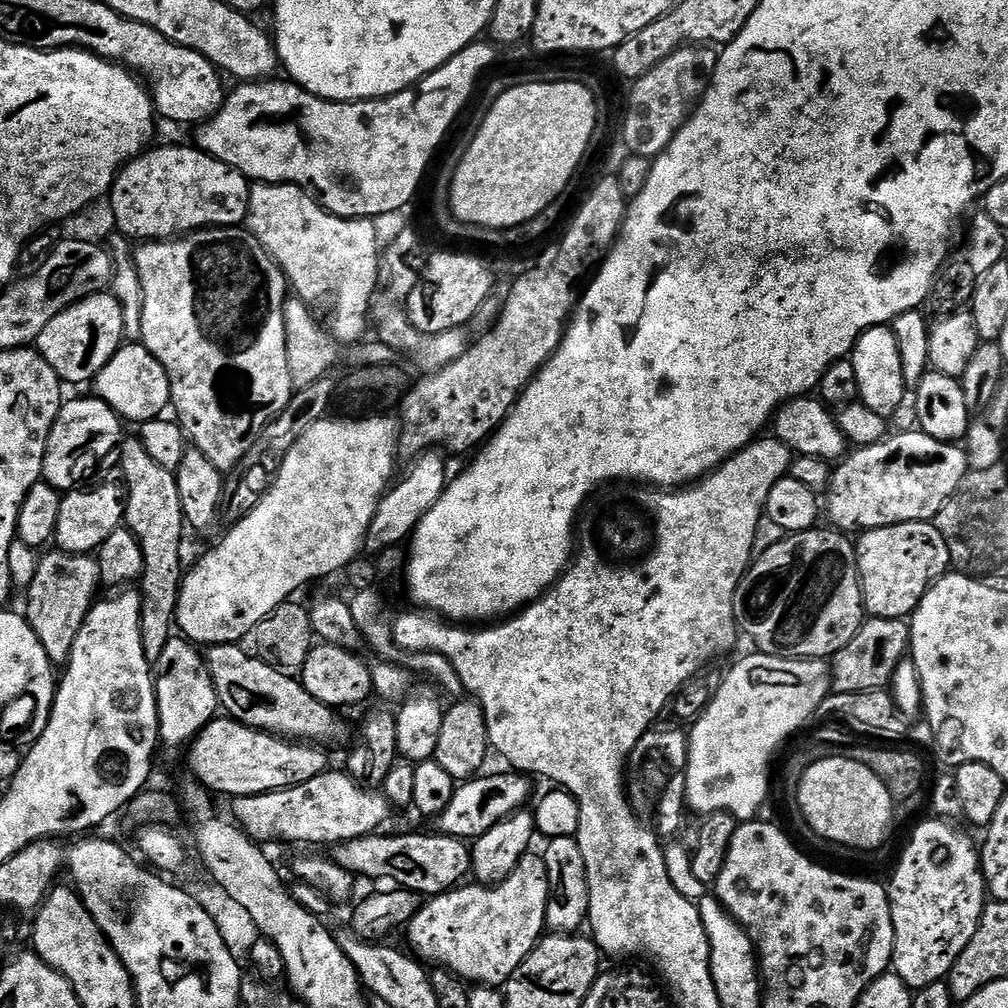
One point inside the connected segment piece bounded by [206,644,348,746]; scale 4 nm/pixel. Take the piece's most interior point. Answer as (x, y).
(256, 694)

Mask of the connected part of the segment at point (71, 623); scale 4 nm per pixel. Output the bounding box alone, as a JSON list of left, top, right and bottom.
[26,551,101,666]

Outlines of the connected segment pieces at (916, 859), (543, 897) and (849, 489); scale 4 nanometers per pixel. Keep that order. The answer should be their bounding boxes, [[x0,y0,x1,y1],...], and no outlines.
[[887,818,986,990],[406,854,552,985],[826,430,969,534]]

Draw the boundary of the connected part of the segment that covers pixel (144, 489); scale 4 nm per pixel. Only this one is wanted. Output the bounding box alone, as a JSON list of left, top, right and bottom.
[118,438,186,662]

